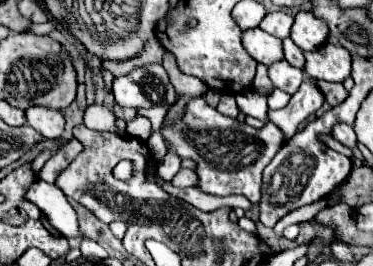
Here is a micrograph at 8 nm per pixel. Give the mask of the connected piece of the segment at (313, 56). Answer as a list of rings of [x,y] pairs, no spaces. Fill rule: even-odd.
[[[323,44],[315,52],[305,52],[303,72],[315,80],[343,82],[351,74],[351,54],[337,44]]]

